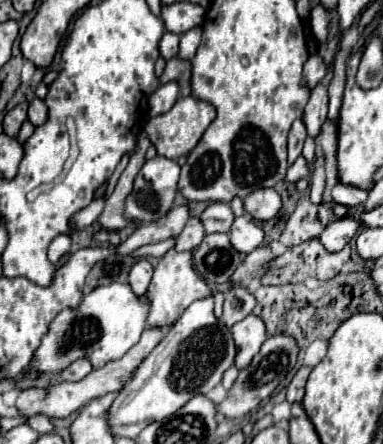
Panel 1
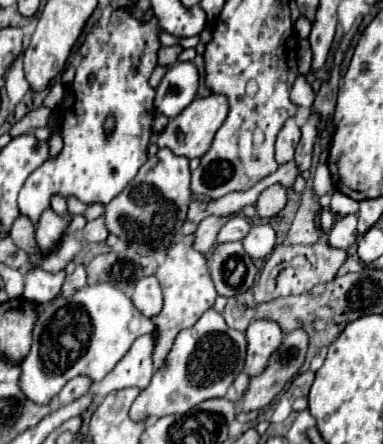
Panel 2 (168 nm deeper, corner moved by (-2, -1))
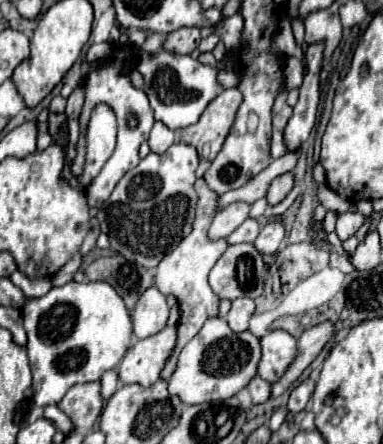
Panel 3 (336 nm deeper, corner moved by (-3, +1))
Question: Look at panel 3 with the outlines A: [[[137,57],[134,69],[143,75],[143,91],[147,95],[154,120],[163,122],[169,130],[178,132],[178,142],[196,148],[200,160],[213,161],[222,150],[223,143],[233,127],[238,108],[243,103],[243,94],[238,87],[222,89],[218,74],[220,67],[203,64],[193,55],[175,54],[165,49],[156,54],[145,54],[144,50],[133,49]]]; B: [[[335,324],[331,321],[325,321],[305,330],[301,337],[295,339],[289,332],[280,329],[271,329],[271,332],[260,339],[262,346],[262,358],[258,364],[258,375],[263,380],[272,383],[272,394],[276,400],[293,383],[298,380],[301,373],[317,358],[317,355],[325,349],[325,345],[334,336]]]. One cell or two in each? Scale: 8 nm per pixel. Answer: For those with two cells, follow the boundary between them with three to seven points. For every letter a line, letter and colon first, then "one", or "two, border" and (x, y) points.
A: two, border (222, 89), (206, 105), (202, 114), (194, 123), (183, 127), (178, 132)
B: two, border (297, 339), (297, 350), (294, 359), (272, 383)

